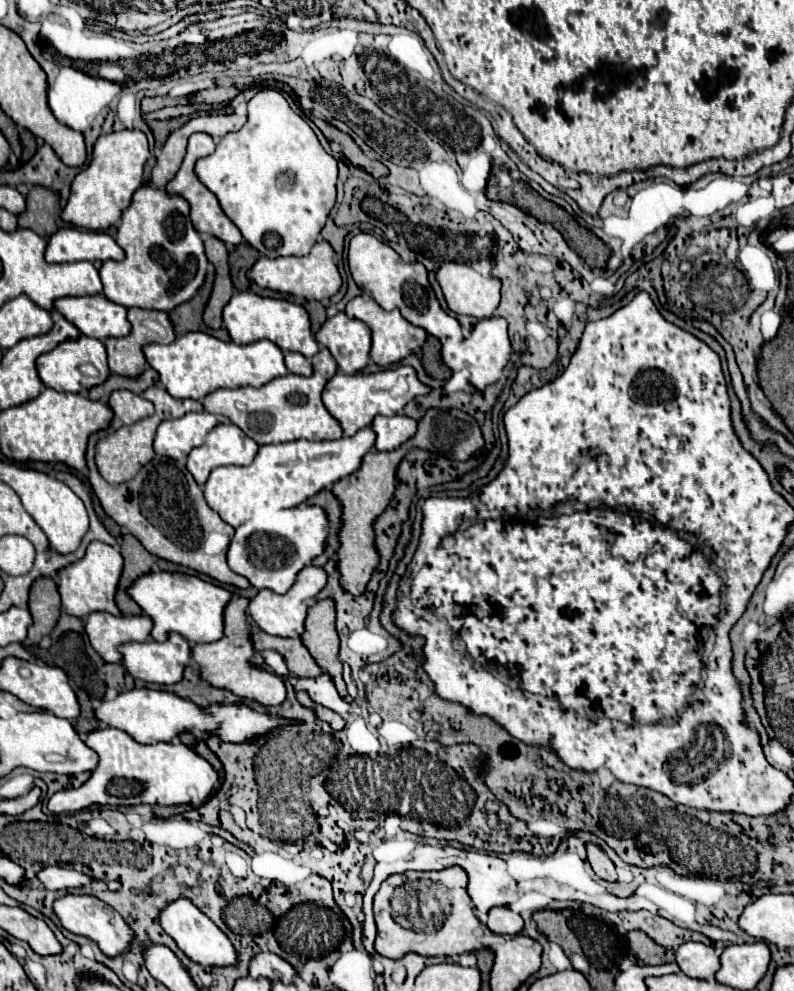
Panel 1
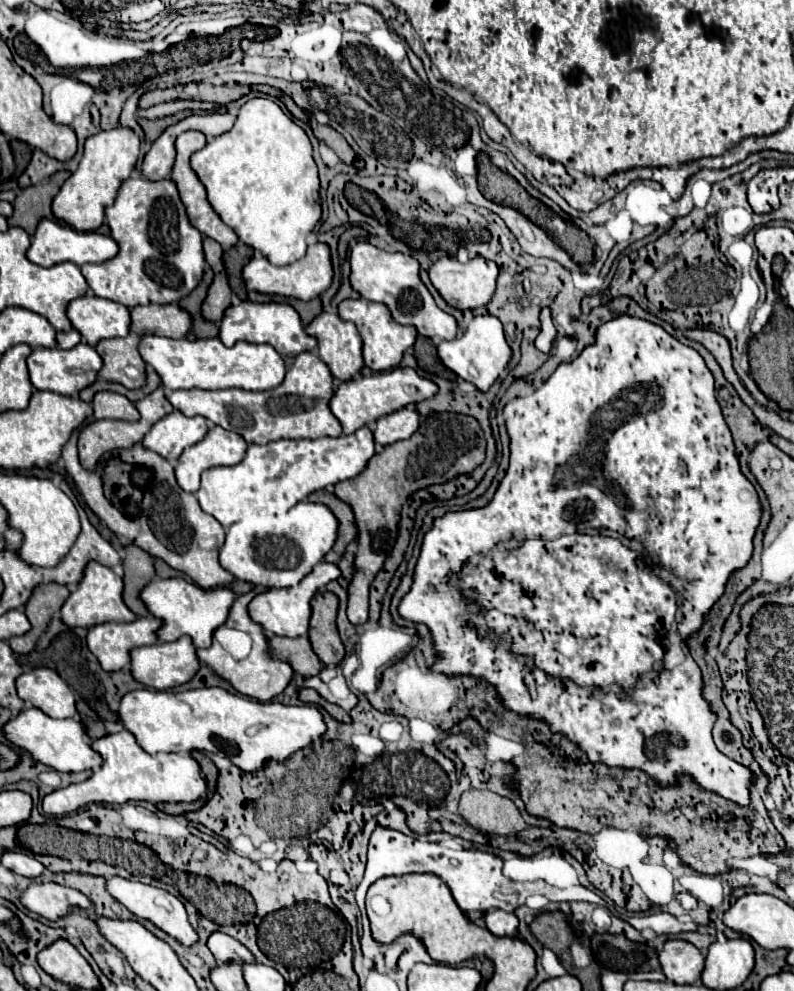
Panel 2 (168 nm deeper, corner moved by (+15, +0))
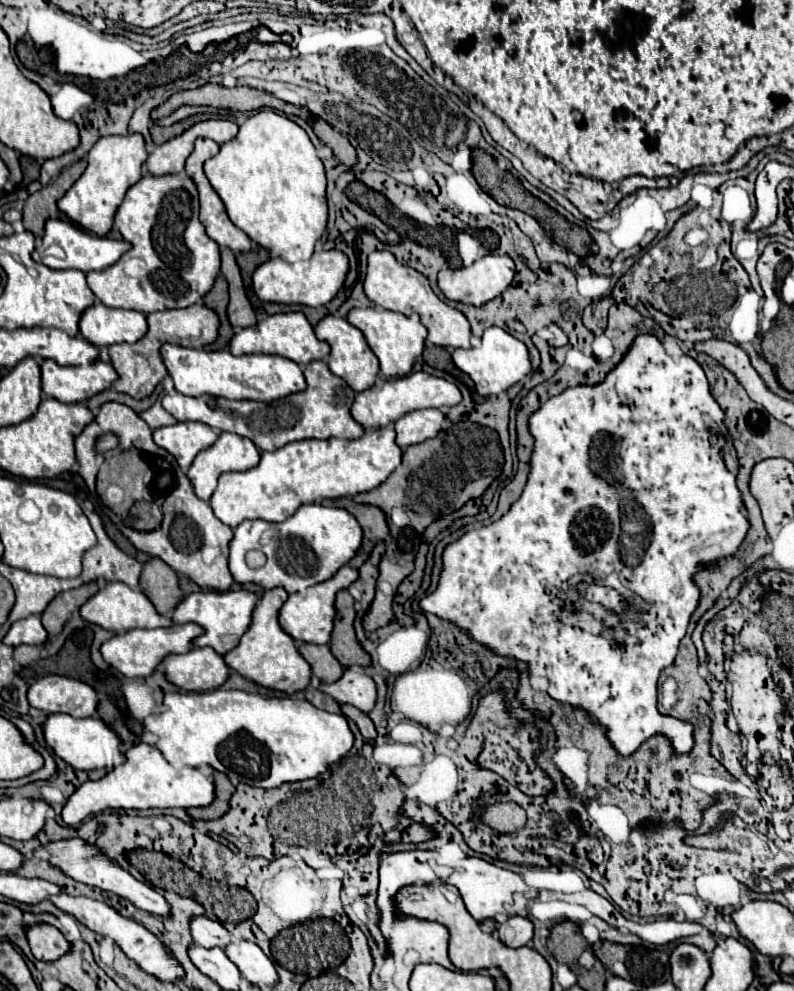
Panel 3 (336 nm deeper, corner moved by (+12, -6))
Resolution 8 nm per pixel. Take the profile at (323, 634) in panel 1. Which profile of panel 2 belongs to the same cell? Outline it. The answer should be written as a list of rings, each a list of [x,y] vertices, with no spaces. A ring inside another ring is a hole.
[[[319,591],[311,599],[311,619],[309,619],[309,641],[321,663],[339,663],[339,635],[335,627],[337,617],[337,597],[329,591]]]

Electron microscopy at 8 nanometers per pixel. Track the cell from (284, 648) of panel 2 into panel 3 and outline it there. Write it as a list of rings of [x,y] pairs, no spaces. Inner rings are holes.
[[[304,643],[304,645],[300,645],[300,653],[308,659],[308,663],[312,663],[312,673],[316,677],[320,677],[324,683],[334,683],[342,677],[344,667],[332,655],[330,645]]]

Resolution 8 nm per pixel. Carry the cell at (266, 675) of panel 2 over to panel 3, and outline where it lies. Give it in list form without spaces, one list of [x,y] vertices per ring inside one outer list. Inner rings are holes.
[[[284,589],[266,591],[252,615],[252,627],[242,635],[240,645],[236,649],[232,649],[230,653],[226,653],[224,659],[226,659],[228,667],[238,671],[242,677],[252,679],[254,683],[258,683],[262,687],[284,691],[284,693],[292,695],[296,691],[306,689],[306,685],[310,683],[310,677],[312,677],[312,669],[310,669],[310,663],[300,655],[294,639],[278,623],[278,613],[286,599],[288,599],[288,593]]]

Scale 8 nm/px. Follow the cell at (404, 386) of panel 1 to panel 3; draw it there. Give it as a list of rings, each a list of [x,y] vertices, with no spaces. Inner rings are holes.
[[[420,371],[420,373],[410,373],[410,375],[398,377],[398,379],[384,379],[380,383],[372,385],[370,389],[358,393],[356,401],[352,405],[352,417],[366,431],[370,431],[370,429],[380,429],[380,427],[394,423],[404,413],[410,413],[416,409],[426,409],[426,407],[438,407],[438,409],[452,407],[452,405],[458,405],[460,401],[462,401],[462,393],[454,383]]]

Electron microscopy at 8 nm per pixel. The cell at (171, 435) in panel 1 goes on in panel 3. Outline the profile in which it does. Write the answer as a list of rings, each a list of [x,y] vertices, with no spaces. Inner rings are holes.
[[[176,423],[170,427],[160,427],[154,431],[154,443],[172,453],[180,465],[180,469],[186,473],[192,465],[194,457],[202,451],[214,445],[218,439],[218,433],[208,427],[206,423]]]

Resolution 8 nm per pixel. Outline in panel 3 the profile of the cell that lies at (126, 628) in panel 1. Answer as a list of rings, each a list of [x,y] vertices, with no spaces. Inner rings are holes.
[[[176,623],[172,627],[162,629],[132,629],[122,635],[114,635],[102,645],[102,657],[118,669],[126,677],[148,677],[156,671],[156,667],[162,663],[166,655],[172,653],[186,653],[192,649],[192,641],[196,637],[204,635],[204,629],[196,623]]]

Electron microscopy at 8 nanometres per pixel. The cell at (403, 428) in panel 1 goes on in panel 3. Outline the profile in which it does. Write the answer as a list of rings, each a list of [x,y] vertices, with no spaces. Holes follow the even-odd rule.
[[[420,409],[402,415],[396,421],[396,443],[400,443],[400,447],[406,449],[410,445],[416,445],[418,441],[436,437],[442,429],[444,417],[446,415],[440,409]]]

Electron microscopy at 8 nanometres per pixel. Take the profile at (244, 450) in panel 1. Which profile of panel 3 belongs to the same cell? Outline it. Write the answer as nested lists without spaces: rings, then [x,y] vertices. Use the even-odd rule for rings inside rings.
[[[222,433],[212,447],[196,455],[188,471],[188,479],[192,481],[196,495],[208,501],[222,473],[248,471],[258,463],[260,463],[260,451],[250,439],[234,433]]]

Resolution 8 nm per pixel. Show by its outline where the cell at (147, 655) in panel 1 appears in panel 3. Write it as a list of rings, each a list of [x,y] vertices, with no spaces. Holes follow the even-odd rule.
[[[194,647],[184,655],[168,655],[164,669],[168,681],[184,691],[218,689],[230,677],[224,657],[212,647]]]

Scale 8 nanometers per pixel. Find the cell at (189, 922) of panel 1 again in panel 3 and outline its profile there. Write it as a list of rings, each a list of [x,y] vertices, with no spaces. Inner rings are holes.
[[[74,837],[74,839],[62,839],[62,841],[50,841],[44,845],[44,849],[48,851],[48,863],[56,869],[60,869],[62,873],[66,873],[68,877],[72,877],[74,881],[80,881],[80,883],[86,883],[86,885],[92,885],[92,887],[100,887],[102,891],[110,891],[110,893],[116,893],[120,897],[126,897],[128,901],[132,901],[136,907],[140,909],[146,909],[154,915],[168,915],[170,907],[166,903],[166,899],[154,891],[148,883],[144,881],[138,881],[136,877],[130,875],[128,869],[120,867],[114,859],[110,859],[100,847],[80,839],[80,837]]]

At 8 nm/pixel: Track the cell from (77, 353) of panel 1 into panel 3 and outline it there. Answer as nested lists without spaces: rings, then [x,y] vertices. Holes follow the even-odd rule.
[[[56,361],[42,363],[42,391],[62,403],[80,403],[112,387],[118,379],[112,363],[92,363],[90,367],[62,367]]]

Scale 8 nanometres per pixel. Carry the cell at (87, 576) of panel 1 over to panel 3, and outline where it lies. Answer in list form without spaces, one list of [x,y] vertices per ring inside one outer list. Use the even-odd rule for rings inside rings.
[[[110,581],[106,583],[96,595],[92,595],[92,599],[88,599],[88,603],[82,605],[80,609],[80,615],[90,621],[90,623],[96,623],[108,631],[114,631],[114,633],[126,633],[130,629],[144,629],[144,627],[170,627],[172,625],[172,619],[166,617],[166,615],[160,615],[156,611],[156,607],[152,605],[152,601],[142,593],[142,591],[134,591],[130,589],[126,583],[120,583],[120,581]]]

